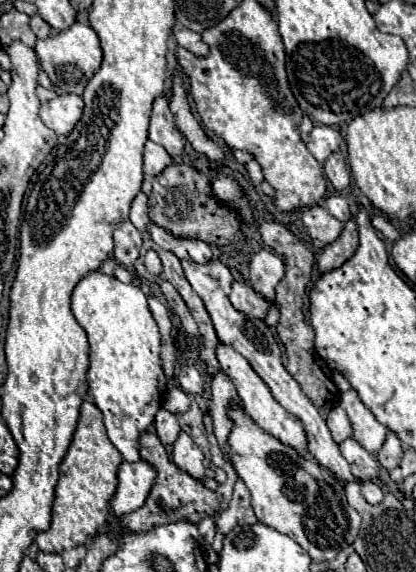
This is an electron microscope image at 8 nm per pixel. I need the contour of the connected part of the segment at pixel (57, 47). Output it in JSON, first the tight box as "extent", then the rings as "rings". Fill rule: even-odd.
{"extent":[35,23,103,95],"rings":[[[73,23],[73,27],[53,33],[47,39],[39,39],[35,45],[35,53],[41,59],[41,65],[49,79],[57,85],[59,91],[65,93],[77,93],[81,95],[89,79],[95,75],[95,71],[101,67],[103,61],[103,51],[97,33],[93,31],[91,25],[87,23]]]}

